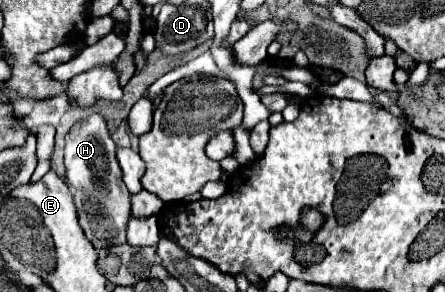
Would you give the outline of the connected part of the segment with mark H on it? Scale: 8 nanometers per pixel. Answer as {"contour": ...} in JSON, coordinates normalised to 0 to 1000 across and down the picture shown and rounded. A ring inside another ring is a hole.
{"contour":[[[204,394],[160,435],[146,469],[151,634],[173,702],[178,764],[213,853],[245,853],[281,832],[285,757],[294,743],[294,668],[272,620],[272,572],[258,538],[258,490],[227,394]]]}

